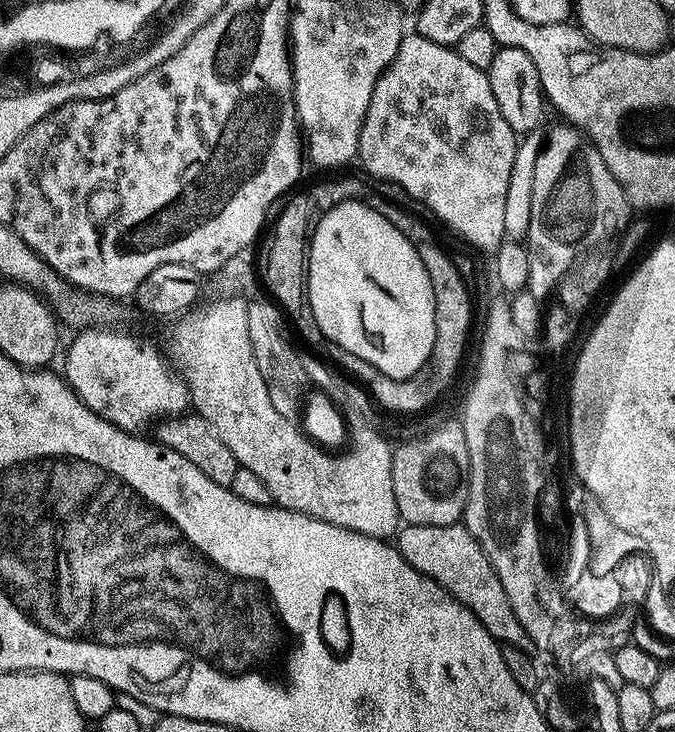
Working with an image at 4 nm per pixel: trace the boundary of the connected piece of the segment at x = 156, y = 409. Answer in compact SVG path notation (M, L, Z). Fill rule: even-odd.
M93 326L73 336L62 375L76 397L106 422L123 432L140 434L151 420L160 422L189 411L188 384L154 341L119 332L116 326Z

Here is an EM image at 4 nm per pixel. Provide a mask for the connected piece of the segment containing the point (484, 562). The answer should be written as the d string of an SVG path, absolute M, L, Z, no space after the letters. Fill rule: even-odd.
M463 523L446 526L404 524L394 537L394 547L402 554L402 558L406 558L411 568L438 582L438 586L445 588L459 604L465 604L501 645L521 650L529 647L526 630L514 614L514 606L510 598L506 598L506 590L494 566L490 566L482 546Z

